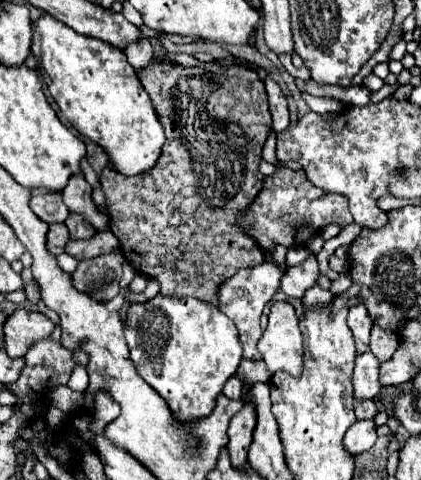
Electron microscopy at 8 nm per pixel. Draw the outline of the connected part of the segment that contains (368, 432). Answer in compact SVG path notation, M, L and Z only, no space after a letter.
M357 420L345 434L345 448L357 456L361 452L367 452L375 440L377 440L377 426L373 420Z

